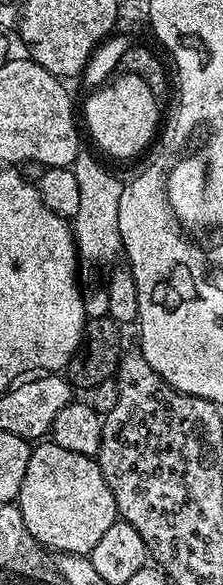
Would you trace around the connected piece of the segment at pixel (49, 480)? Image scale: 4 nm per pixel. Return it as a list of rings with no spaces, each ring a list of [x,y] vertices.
[[[50,440],[40,441],[32,449],[29,468],[25,468],[25,480],[21,480],[17,505],[24,518],[25,528],[39,545],[60,554],[90,555],[91,550],[97,548],[97,540],[101,540],[101,536],[105,536],[105,532],[109,532],[109,528],[117,520],[115,497],[113,492],[109,492],[109,484],[105,484],[105,476],[98,461],[77,452],[69,452],[69,448],[61,448]]]

